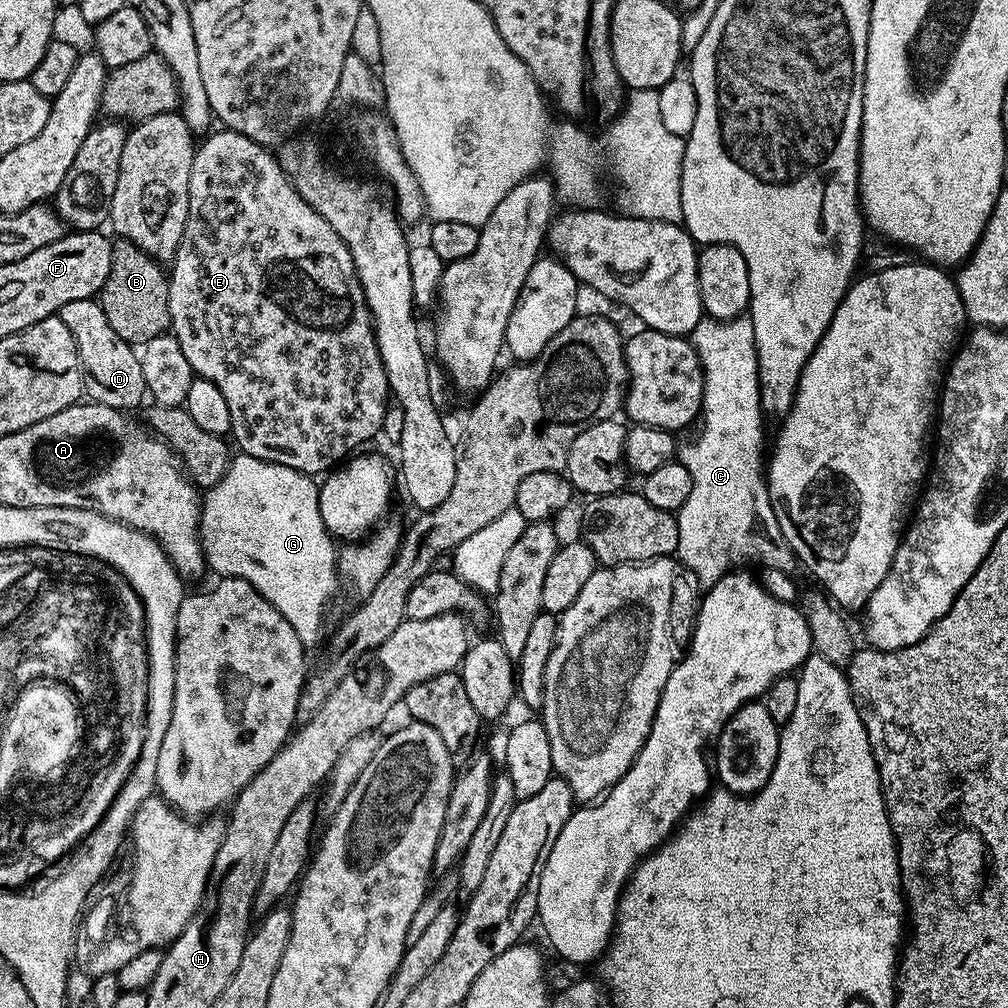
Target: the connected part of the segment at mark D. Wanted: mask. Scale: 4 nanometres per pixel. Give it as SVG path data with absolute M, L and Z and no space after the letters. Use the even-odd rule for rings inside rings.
M97 299L66 302L58 315L62 322L66 322L70 334L76 340L80 361L88 379L88 392L97 403L131 412L140 407L144 400L147 401L148 384L139 355L135 347L114 330L103 305Z

